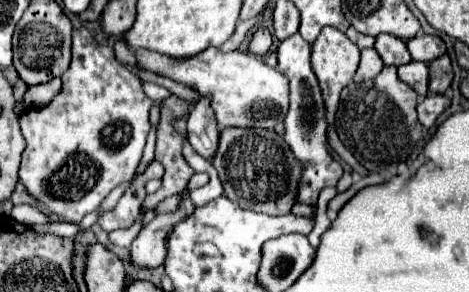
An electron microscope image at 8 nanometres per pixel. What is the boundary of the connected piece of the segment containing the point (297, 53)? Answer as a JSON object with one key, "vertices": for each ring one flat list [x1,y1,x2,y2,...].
{"vertices":[[296,33,280,43,278,47,278,71,290,81,290,107,284,119,284,141,288,143,294,157,302,163,302,175,298,181,296,203,314,205,324,187,336,187,338,179,344,175,342,165,334,159,328,147,328,119,326,105,322,97,320,83,310,65,310,45]]}

